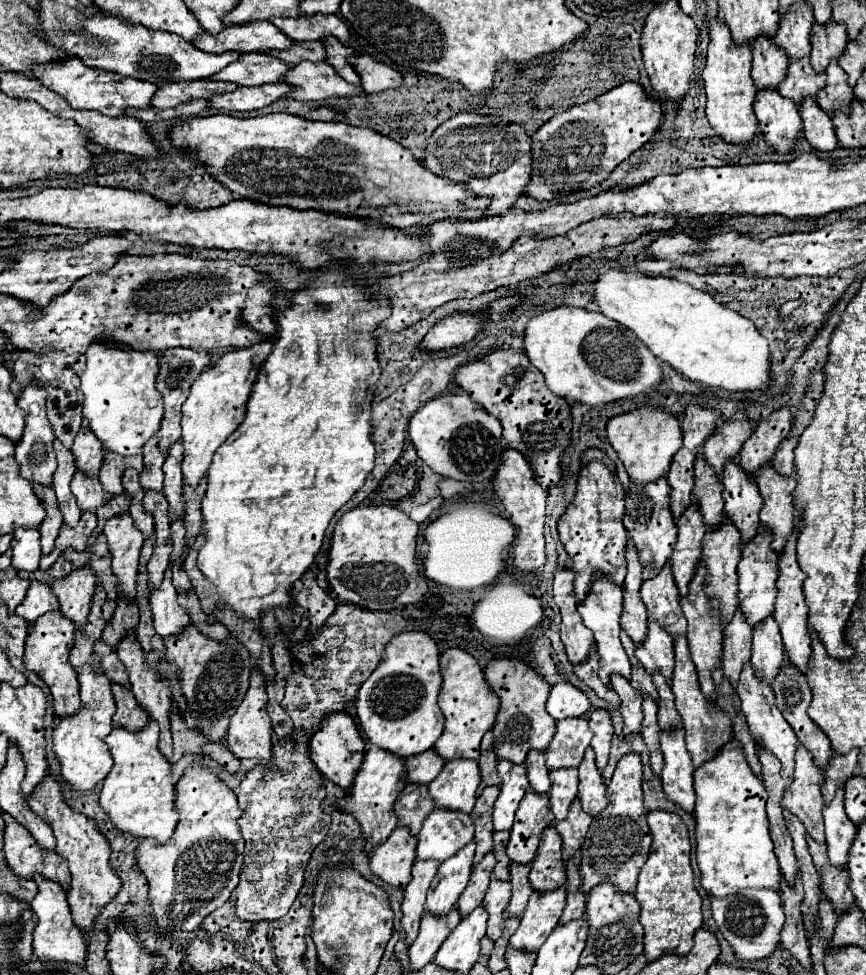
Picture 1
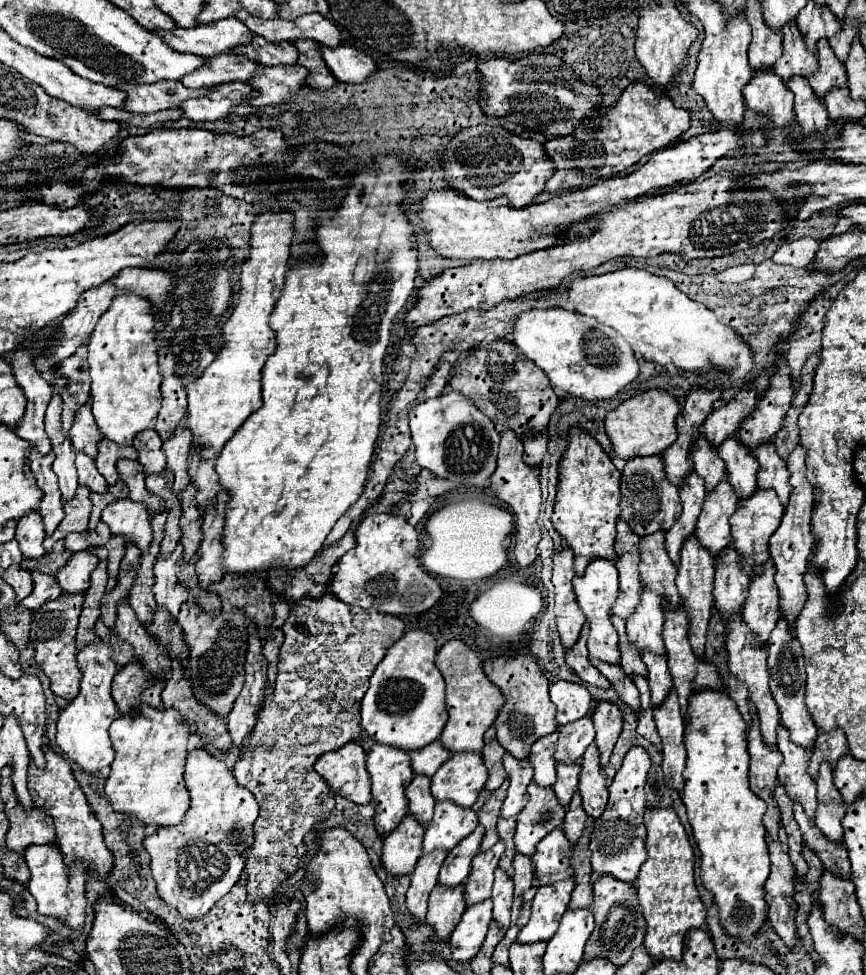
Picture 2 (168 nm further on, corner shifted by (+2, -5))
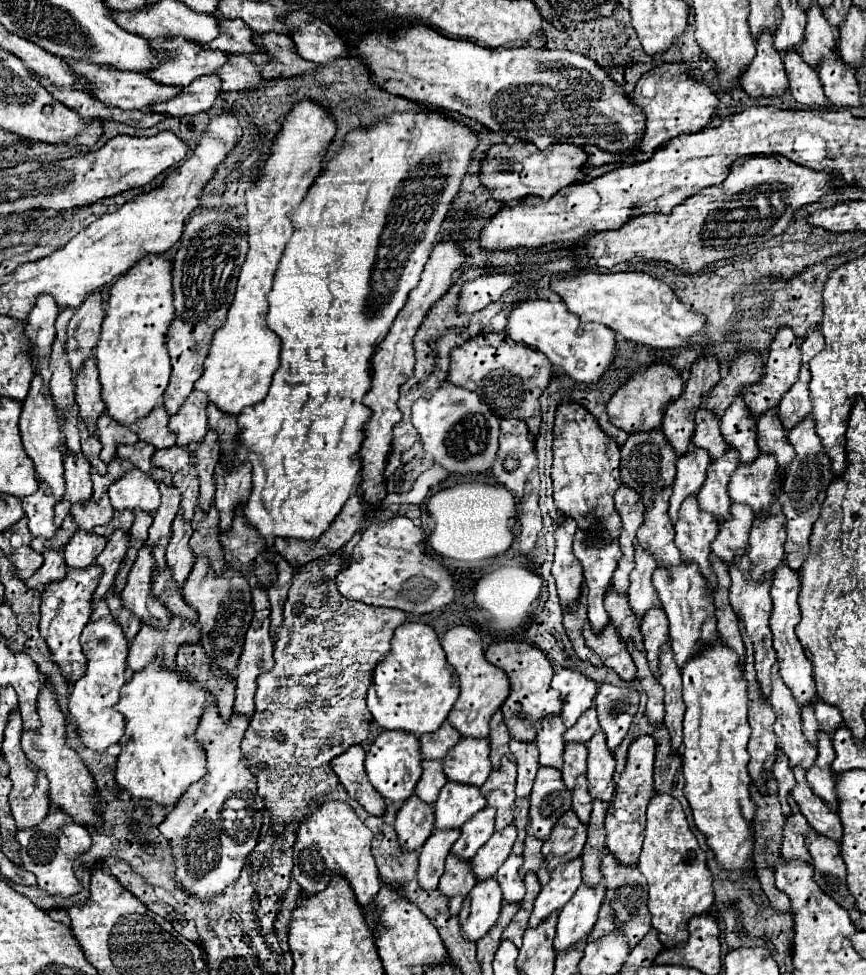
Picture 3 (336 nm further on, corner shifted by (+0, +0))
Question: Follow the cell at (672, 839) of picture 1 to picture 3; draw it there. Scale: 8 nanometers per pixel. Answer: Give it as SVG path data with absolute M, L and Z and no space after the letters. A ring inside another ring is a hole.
M654 795L648 803L648 823L644 831L646 839L642 845L638 869L648 881L648 909L652 915L652 927L658 931L658 937L664 947L676 947L682 945L688 939L688 921L694 915L704 915L712 903L714 903L714 891L712 891L712 875L706 867L706 853L700 849L694 833L688 827L686 815L682 811L682 805L672 795Z

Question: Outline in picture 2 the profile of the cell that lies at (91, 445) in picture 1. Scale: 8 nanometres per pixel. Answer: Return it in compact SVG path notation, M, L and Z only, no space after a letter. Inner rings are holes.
M84 404L76 416L74 416L74 424L70 428L70 438L72 438L72 444L74 448L86 452L88 456L96 456L96 450L98 450L98 442L102 438L98 426L96 426L96 420L92 418L92 410L90 410L90 404Z

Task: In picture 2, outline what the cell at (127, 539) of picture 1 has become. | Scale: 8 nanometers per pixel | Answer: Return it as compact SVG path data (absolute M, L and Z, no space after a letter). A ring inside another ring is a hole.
M130 498L114 500L104 508L102 520L110 526L112 534L124 534L126 538L132 538L132 542L136 542L142 552L148 550L148 542L152 540L152 526L144 504Z

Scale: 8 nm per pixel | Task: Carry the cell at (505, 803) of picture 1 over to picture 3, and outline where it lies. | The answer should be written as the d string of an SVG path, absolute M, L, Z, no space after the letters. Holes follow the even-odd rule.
M510 741L510 751L518 765L518 779L516 779L516 797L528 797L532 791L532 783L538 771L538 749L534 743Z

